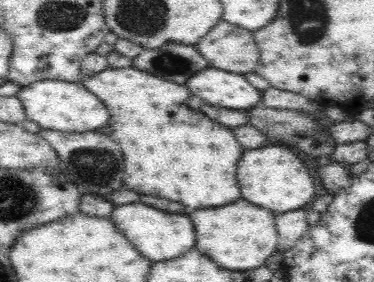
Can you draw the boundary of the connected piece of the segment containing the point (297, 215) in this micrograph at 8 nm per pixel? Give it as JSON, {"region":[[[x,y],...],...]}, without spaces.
{"region":[[[300,208],[281,214],[275,213],[275,215],[274,223],[278,234],[276,249],[284,252],[289,247],[292,247],[309,228],[306,223],[307,212],[306,208]]]}

